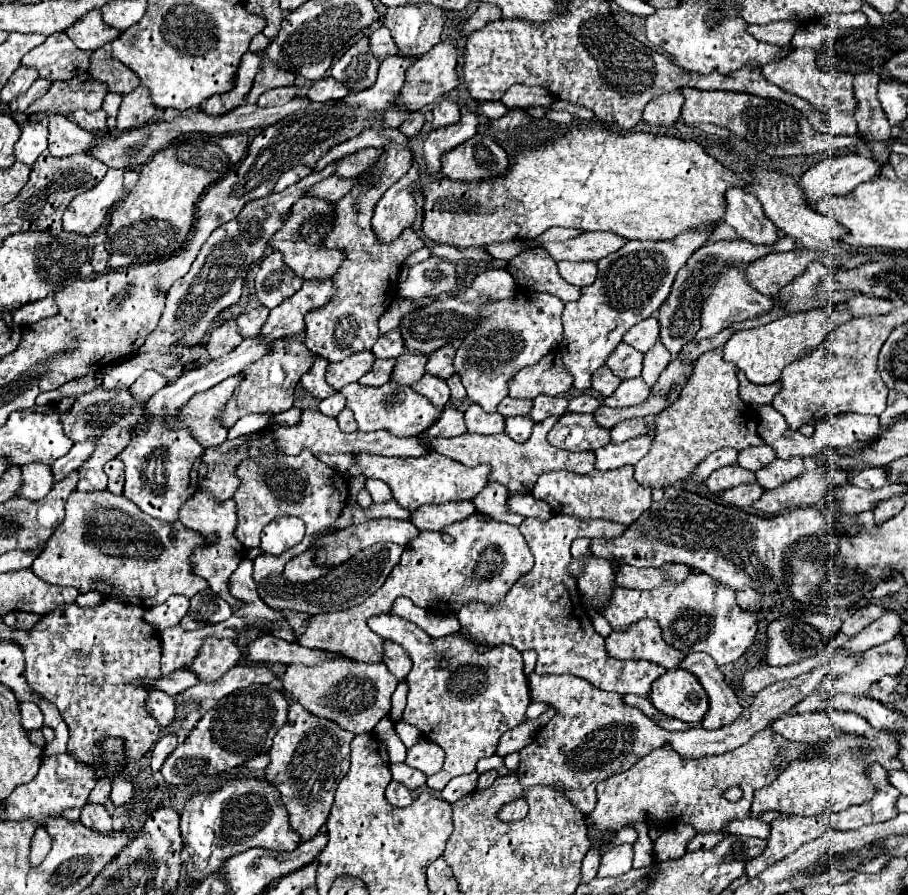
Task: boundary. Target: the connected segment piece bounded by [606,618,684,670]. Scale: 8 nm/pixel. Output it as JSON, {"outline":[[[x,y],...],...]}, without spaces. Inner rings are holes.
{"outline":[[[648,618],[634,622],[634,626],[630,624],[626,630],[612,630],[612,634],[606,638],[606,650],[612,658],[642,658],[658,662],[668,670],[676,668],[684,658],[682,652],[664,642],[658,622]]]}

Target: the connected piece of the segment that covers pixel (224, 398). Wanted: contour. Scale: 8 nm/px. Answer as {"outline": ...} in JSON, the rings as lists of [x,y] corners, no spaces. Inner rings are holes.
{"outline":[[[236,374],[236,376],[226,378],[218,386],[202,392],[202,394],[196,394],[182,408],[182,414],[178,414],[176,424],[188,426],[192,430],[194,438],[198,438],[198,442],[202,442],[204,448],[220,446],[226,440],[228,428],[222,424],[222,418],[218,414],[222,414],[224,406],[228,404],[236,386],[242,380],[244,380],[244,374]]]}

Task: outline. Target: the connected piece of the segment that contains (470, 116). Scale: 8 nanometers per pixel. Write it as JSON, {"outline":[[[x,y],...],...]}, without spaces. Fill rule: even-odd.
{"outline":[[[462,108],[462,118],[454,126],[432,130],[430,136],[424,142],[424,160],[426,160],[426,172],[428,176],[436,176],[440,172],[440,158],[454,150],[456,146],[464,144],[466,140],[476,136],[476,114],[468,108]]]}

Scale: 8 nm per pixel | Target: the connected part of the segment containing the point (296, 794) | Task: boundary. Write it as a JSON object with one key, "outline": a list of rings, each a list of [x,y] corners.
{"outline":[[[300,702],[290,704],[288,724],[276,734],[270,748],[270,764],[266,768],[266,780],[272,782],[288,808],[290,824],[302,840],[310,840],[326,824],[332,808],[338,782],[350,768],[350,742],[354,734],[340,728],[336,722],[318,718],[302,708]]]}

